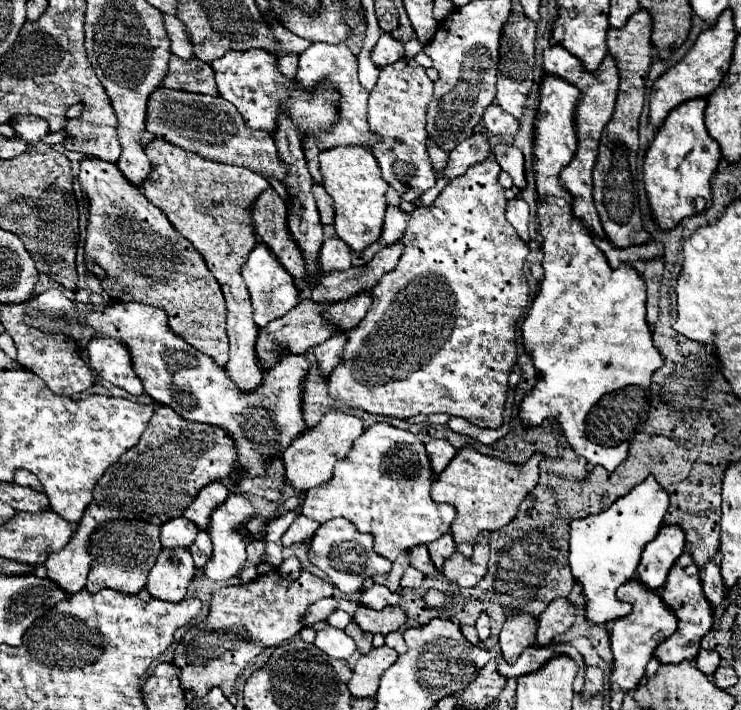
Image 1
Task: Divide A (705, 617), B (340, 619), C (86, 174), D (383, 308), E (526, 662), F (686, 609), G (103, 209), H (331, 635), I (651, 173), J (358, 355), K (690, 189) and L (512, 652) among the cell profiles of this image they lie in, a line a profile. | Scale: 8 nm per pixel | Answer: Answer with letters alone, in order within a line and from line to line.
A F
B
C G
D J
E
H
I K
L

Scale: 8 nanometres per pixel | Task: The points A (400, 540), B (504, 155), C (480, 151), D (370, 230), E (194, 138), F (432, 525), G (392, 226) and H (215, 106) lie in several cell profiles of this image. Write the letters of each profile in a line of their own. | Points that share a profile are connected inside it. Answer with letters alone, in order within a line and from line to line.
A F
B
C
D
E H
G

